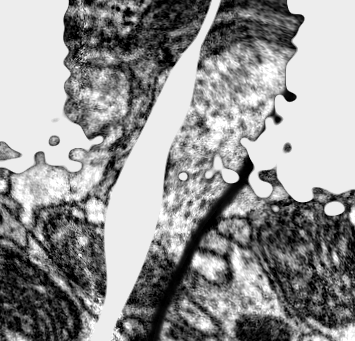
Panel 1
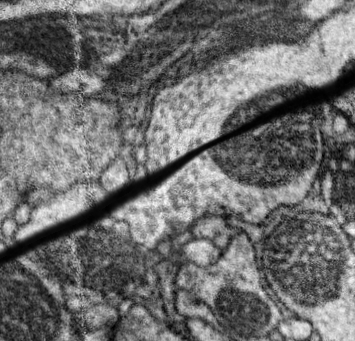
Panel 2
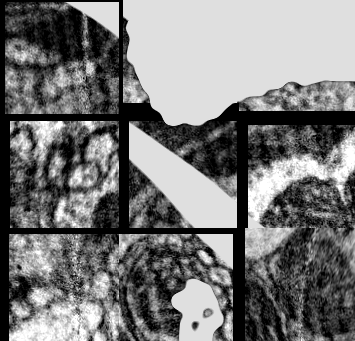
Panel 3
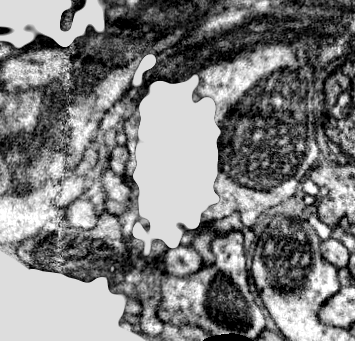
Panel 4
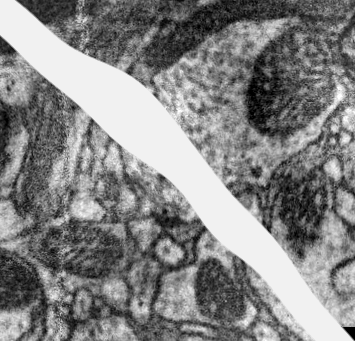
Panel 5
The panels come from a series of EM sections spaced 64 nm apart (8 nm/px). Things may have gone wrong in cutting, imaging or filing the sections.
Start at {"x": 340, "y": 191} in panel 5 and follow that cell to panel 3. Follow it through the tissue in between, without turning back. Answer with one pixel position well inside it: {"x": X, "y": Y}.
{"x": 220, "y": 275}

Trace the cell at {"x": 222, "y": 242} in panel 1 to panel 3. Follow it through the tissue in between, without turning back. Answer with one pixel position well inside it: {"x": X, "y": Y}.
{"x": 102, "y": 148}

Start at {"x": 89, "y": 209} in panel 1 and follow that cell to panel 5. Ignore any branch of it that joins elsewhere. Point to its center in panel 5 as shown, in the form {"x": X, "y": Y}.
{"x": 85, "y": 207}

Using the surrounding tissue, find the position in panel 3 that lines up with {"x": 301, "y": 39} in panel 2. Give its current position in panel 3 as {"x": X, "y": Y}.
{"x": 320, "y": 141}

